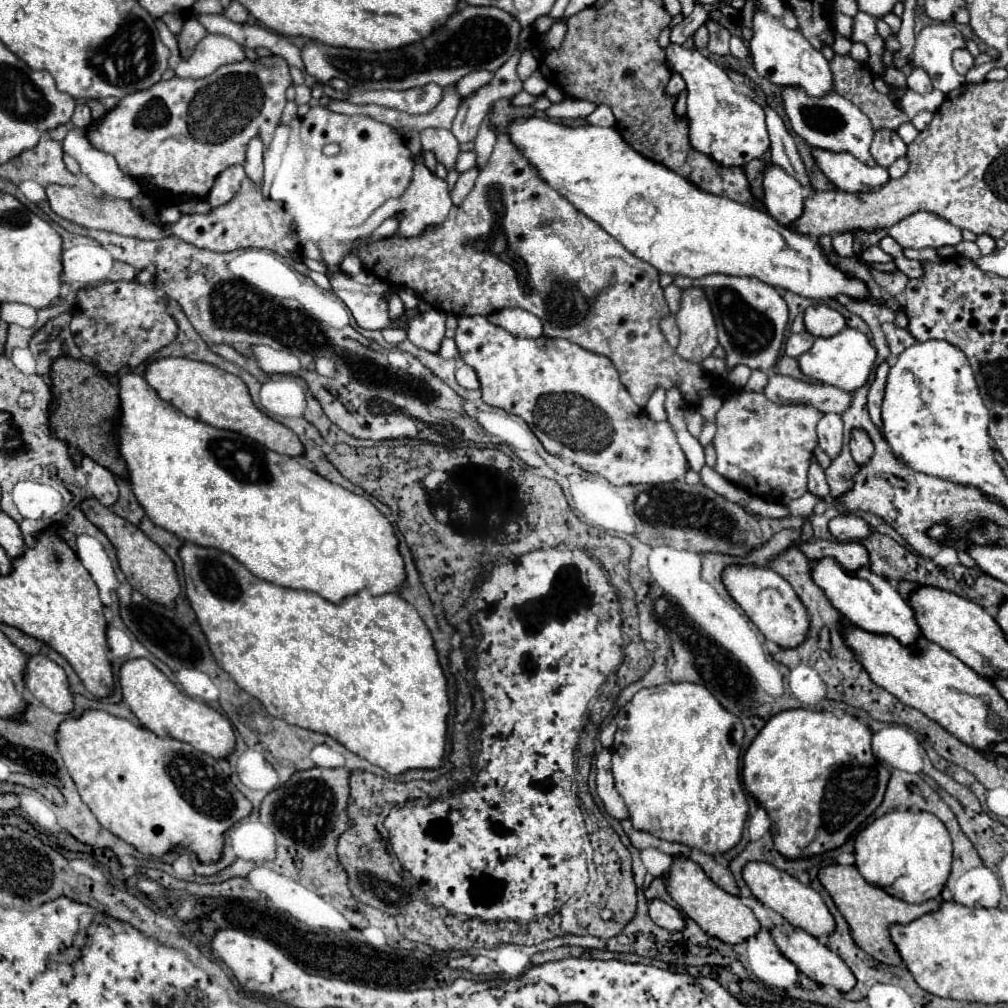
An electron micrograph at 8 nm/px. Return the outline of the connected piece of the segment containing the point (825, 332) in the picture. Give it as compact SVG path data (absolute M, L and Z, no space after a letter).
M819 303L819 305L807 307L805 327L813 337L833 337L839 331L843 331L847 323L845 323L845 317L837 309L825 303Z

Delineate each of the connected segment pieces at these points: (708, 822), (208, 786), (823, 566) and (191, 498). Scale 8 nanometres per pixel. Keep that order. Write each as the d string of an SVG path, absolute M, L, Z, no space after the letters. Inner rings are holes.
M663 683L637 691L613 721L617 725L611 745L615 789L627 803L633 827L665 841L685 843L709 855L735 847L741 839L749 809L739 781L739 753L745 735L739 717L729 713L703 685Z
M87 709L79 717L69 717L55 733L63 763L77 785L83 803L93 811L97 821L113 835L121 837L137 851L161 857L171 847L183 845L197 853L203 863L217 861L223 849L223 833L239 819L251 813L251 803L231 783L221 763L207 753L195 751L189 743L173 737L159 737L153 731L115 717L101 709Z
M817 559L811 567L811 579L815 579L815 585L823 589L831 605L849 623L871 633L891 635L903 645L915 643L915 639L921 635L909 603L897 593L897 589L887 579L871 573L867 567L847 573L843 571L843 567L839 567L839 563L835 563L835 559Z
M137 373L121 377L119 401L121 415L115 421L119 423L119 453L127 463L137 503L155 525L175 533L183 541L231 553L259 579L279 587L307 589L333 603L361 589L367 589L371 595L399 593L405 573L403 557L397 551L397 537L391 523L367 497L323 479L295 457L275 453L239 433L217 429L183 415L171 403L163 401Z

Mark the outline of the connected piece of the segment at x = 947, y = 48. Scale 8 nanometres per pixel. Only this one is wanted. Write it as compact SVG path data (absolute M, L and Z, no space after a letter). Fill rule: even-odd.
M933 23L917 35L911 63L929 73L935 89L949 93L965 83L965 77L951 65L951 53L959 47L965 47L965 41L955 25Z

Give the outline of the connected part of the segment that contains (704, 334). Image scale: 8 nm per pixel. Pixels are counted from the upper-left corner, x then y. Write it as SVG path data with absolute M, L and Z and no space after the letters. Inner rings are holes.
M683 289L681 307L679 307L675 319L677 319L677 327L681 331L679 345L677 345L675 351L685 361L701 363L717 347L717 327L715 327L715 319L713 319L713 313L711 313L711 305L707 303L707 297L703 295L703 289Z

